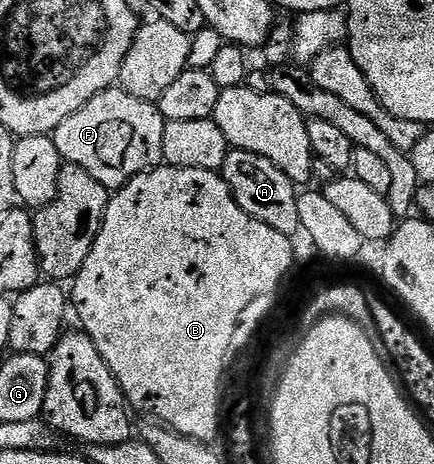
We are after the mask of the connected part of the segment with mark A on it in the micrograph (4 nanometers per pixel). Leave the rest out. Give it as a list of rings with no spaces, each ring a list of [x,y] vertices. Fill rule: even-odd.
[[[236,149],[230,150],[229,156],[223,161],[220,174],[225,176],[237,204],[251,217],[255,217],[255,221],[263,221],[263,225],[271,225],[271,229],[279,229],[279,233],[290,237],[301,231],[298,188],[285,176],[283,169],[267,161],[267,157]]]

